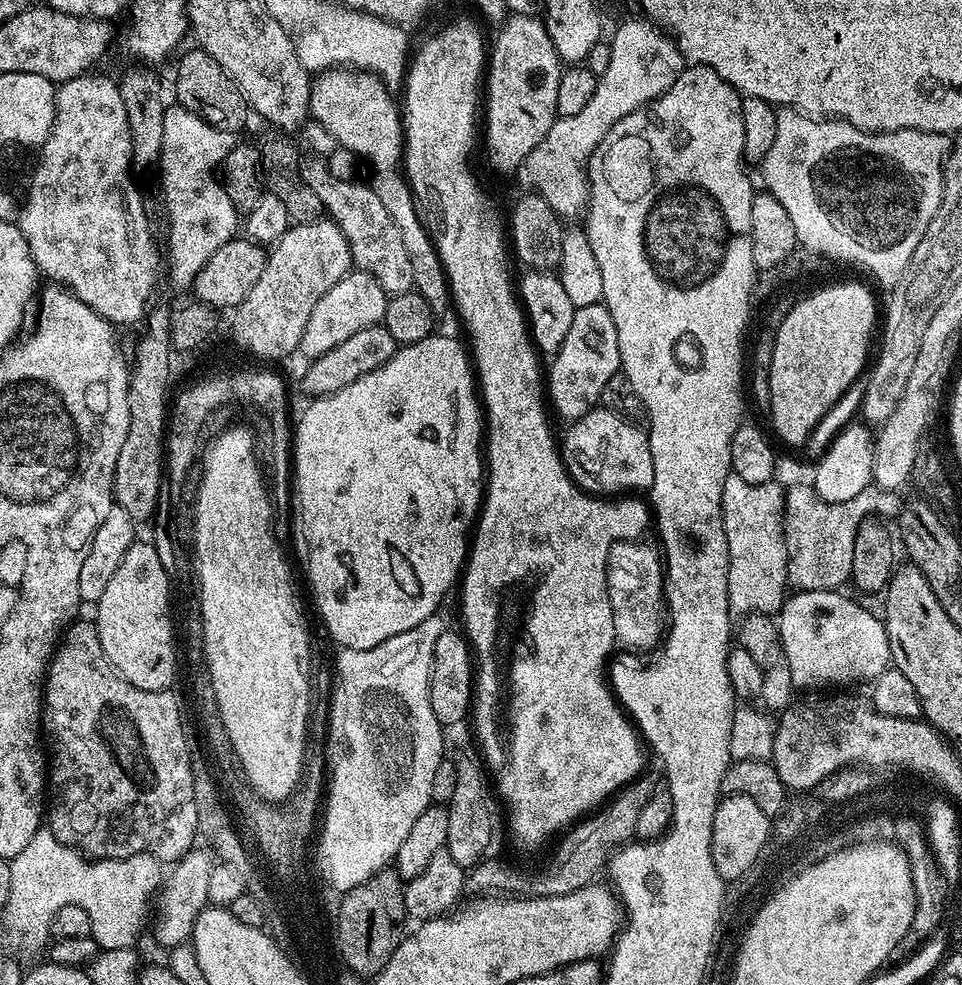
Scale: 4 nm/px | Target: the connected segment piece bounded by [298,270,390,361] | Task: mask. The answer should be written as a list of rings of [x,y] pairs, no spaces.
[[[349,270],[341,280],[334,282],[334,286],[330,286],[330,290],[326,290],[326,294],[322,294],[322,298],[318,298],[314,311],[306,321],[306,330],[302,330],[299,352],[311,361],[317,360],[322,354],[334,350],[334,346],[346,342],[346,338],[358,334],[358,330],[381,323],[389,299],[388,293],[382,290],[373,276],[359,270]]]

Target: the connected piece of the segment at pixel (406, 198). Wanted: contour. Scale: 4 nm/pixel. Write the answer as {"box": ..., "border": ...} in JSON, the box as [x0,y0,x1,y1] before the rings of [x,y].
{"box":[308,66,450,314],"border":[[[343,66],[330,68],[327,72],[319,73],[311,81],[311,86],[312,93],[308,103],[311,119],[315,123],[321,124],[336,139],[339,147],[350,150],[363,163],[365,160],[372,167],[370,187],[374,190],[374,194],[378,194],[379,200],[382,201],[382,206],[386,206],[387,212],[390,213],[390,218],[394,218],[394,226],[398,226],[398,234],[402,234],[402,243],[406,246],[406,254],[410,254],[410,267],[414,274],[413,289],[419,292],[420,296],[426,300],[433,313],[440,314],[440,312],[446,311],[447,308],[450,308],[448,277],[444,274],[444,267],[440,261],[440,255],[436,252],[436,246],[432,242],[431,235],[427,227],[421,224],[420,216],[416,212],[416,202],[412,198],[412,188],[408,184],[402,159],[402,153],[406,148],[402,112],[398,107],[397,101],[396,104],[392,101],[393,93],[383,80],[372,75],[371,72],[362,72]]]}

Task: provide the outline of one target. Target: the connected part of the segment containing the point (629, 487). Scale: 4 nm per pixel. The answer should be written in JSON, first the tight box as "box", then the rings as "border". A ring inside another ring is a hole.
{"box":[562,406,654,498],"border":[[[597,406],[582,414],[582,418],[571,421],[567,428],[568,433],[564,436],[564,444],[562,440],[564,469],[583,492],[608,498],[613,494],[640,494],[643,488],[644,491],[651,489],[654,482],[654,454],[650,454],[648,433],[643,427],[624,419],[609,408]]]}

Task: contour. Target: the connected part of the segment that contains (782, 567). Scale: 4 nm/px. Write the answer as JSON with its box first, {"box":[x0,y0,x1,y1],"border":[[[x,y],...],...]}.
{"box":[722,474,788,618],"border":[[[729,474],[726,482],[722,486],[722,518],[724,519],[724,529],[726,530],[726,542],[728,543],[728,611],[733,617],[743,618],[750,612],[767,612],[769,614],[779,613],[786,599],[788,583],[788,547],[784,541],[784,494],[785,485],[776,484],[775,479],[767,480],[761,484],[751,484],[742,482],[742,478]]]}

